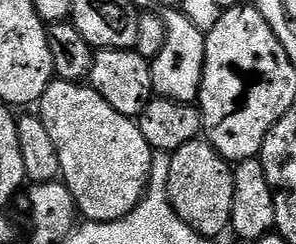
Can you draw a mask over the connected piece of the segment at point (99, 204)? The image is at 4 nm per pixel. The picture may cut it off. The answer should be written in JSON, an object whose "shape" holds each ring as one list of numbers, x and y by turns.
{"shape":[[60,78,52,81,39,98,37,114,57,149,57,157,61,160,61,181,69,189,78,214,92,223,112,223,133,213,151,182,153,154,149,141,145,141,145,136,141,134,138,122,117,113,117,109,113,109,113,105,109,105,109,101,105,101,105,97,101,97,101,93,91,86,66,83]]}

